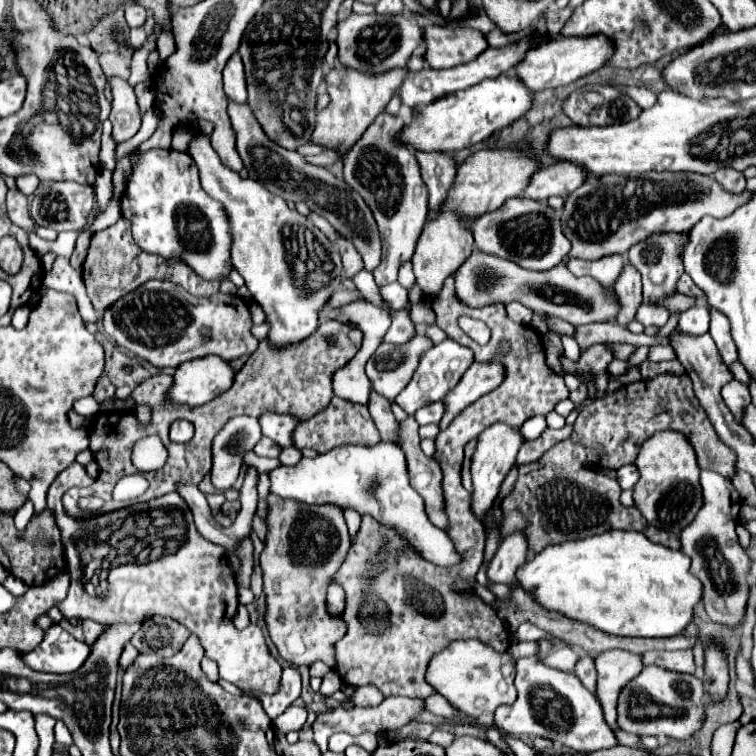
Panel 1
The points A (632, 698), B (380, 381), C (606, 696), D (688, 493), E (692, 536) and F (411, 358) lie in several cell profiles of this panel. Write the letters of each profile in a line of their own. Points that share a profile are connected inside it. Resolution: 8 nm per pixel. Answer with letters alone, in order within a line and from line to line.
A
B F
C
D
E

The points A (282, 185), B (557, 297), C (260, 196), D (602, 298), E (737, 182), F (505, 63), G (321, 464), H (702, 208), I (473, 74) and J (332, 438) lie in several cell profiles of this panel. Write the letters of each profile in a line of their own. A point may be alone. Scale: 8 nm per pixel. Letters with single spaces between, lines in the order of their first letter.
A
B D
C
E
F I
G
H
J

